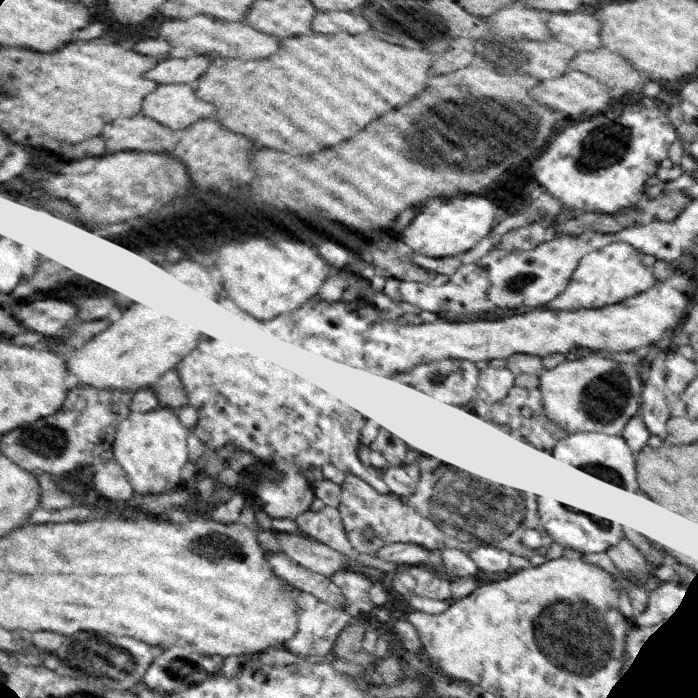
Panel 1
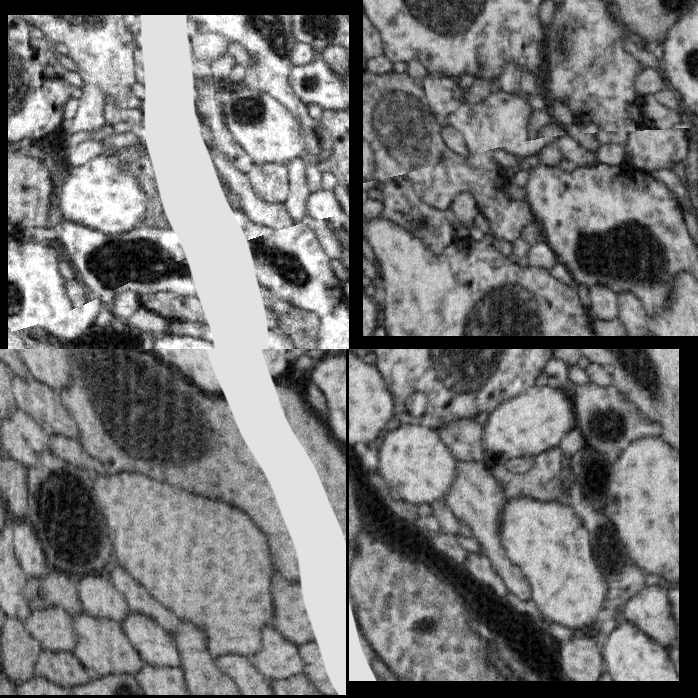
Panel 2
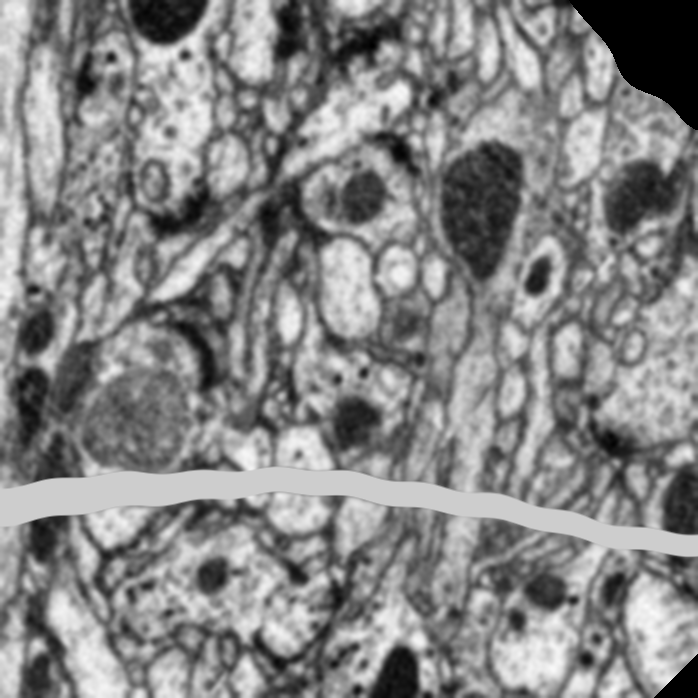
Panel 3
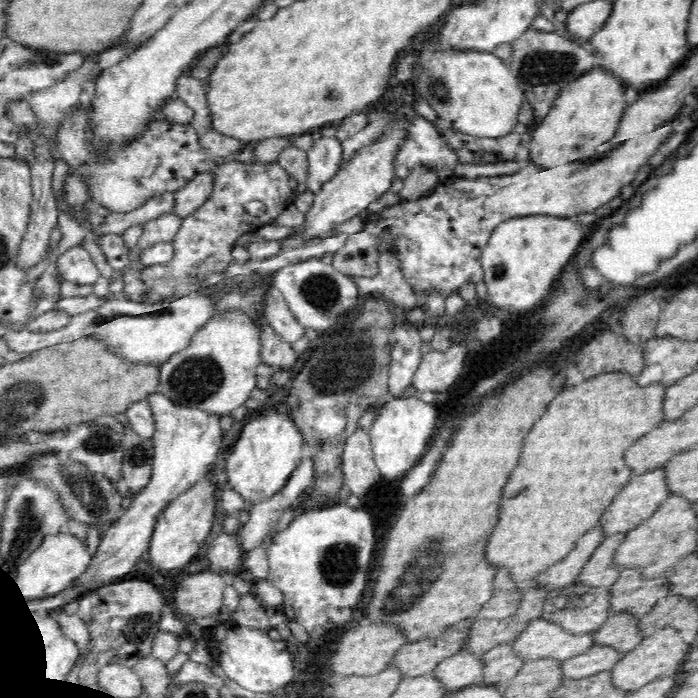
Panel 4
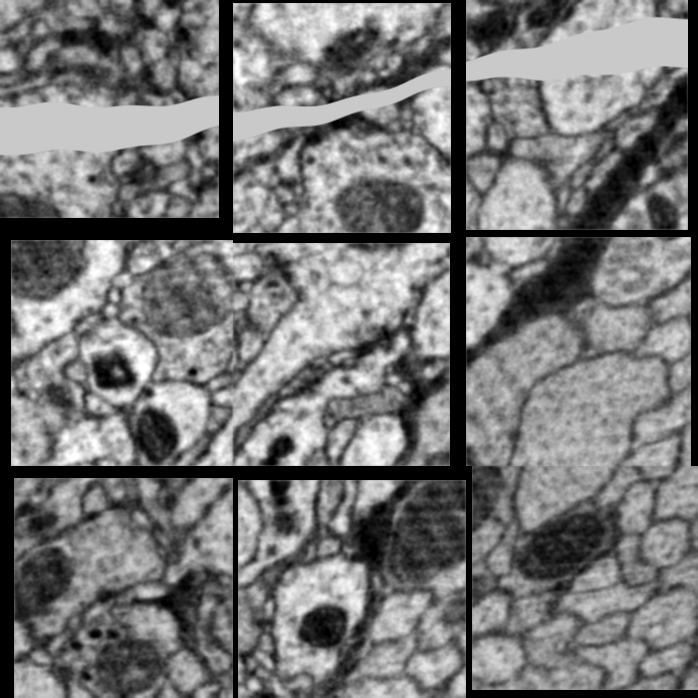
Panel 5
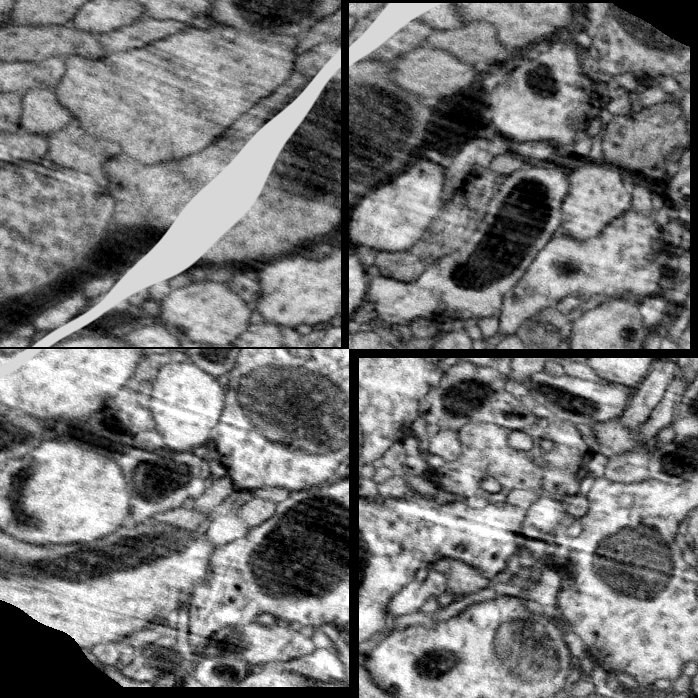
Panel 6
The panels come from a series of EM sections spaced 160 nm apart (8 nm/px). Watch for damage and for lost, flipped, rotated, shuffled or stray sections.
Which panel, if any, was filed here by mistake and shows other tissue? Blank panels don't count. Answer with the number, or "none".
3

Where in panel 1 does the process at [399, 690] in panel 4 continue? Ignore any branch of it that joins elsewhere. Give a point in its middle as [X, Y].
[579, 30]

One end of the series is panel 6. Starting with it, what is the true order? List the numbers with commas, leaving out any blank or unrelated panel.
6, 2, 5, 1, 4

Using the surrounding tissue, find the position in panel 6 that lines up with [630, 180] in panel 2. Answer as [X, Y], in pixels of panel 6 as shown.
[386, 612]

